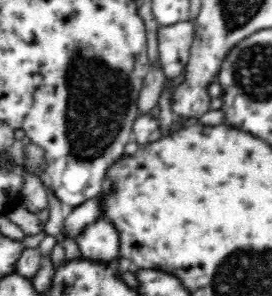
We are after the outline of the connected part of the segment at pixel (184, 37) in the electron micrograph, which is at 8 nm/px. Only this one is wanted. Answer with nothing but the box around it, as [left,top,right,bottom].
[156,22,193,80]

